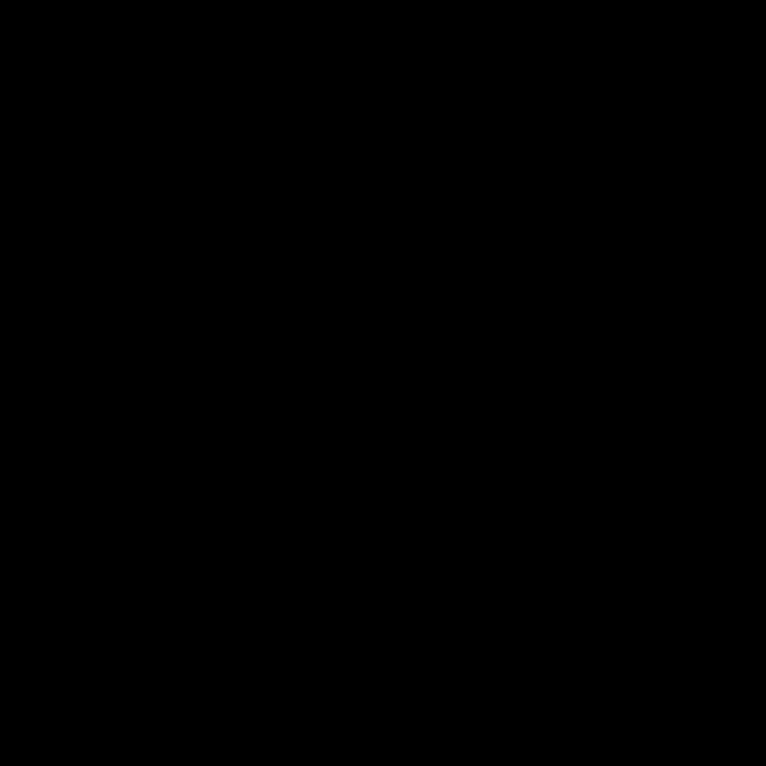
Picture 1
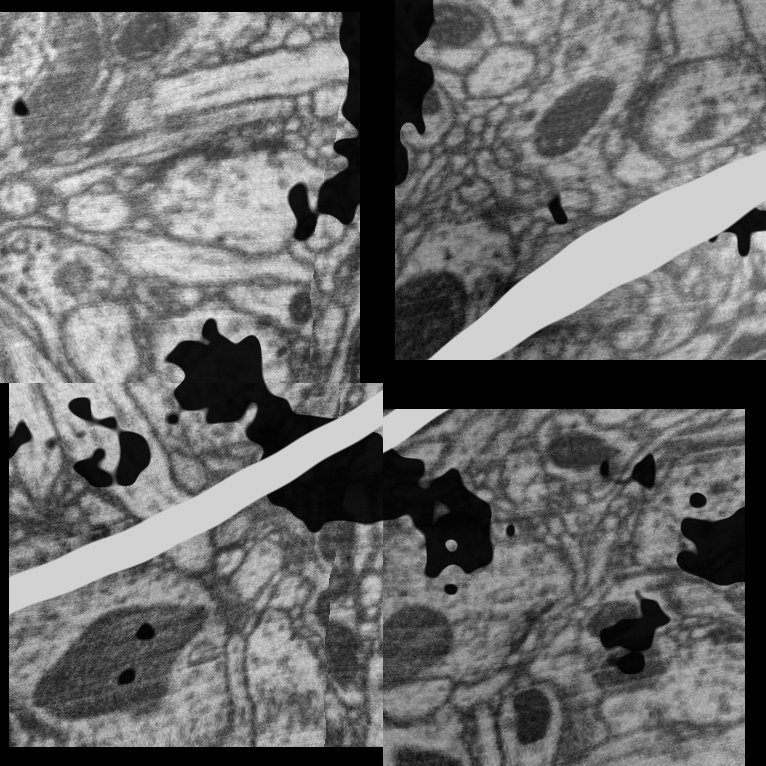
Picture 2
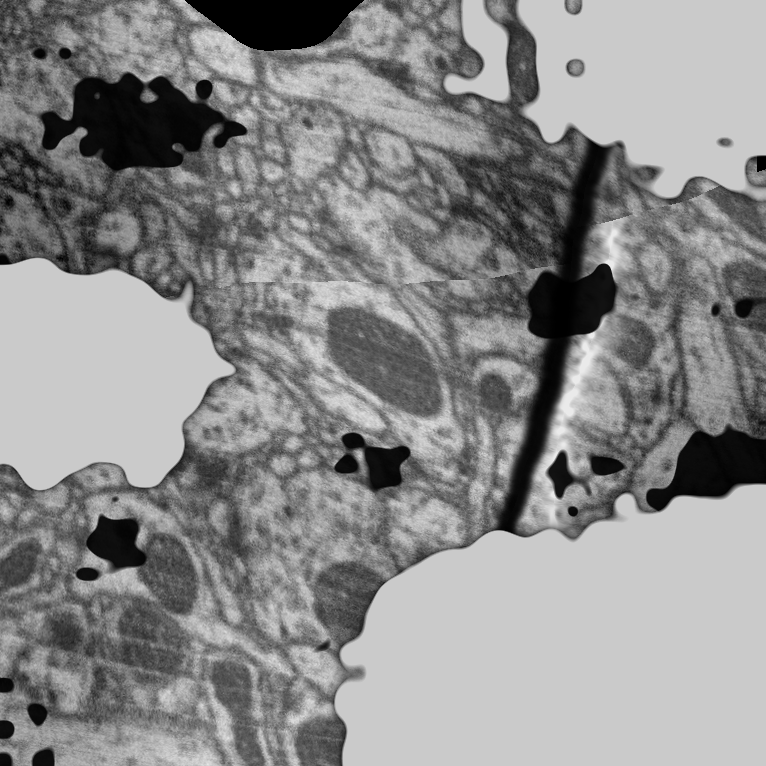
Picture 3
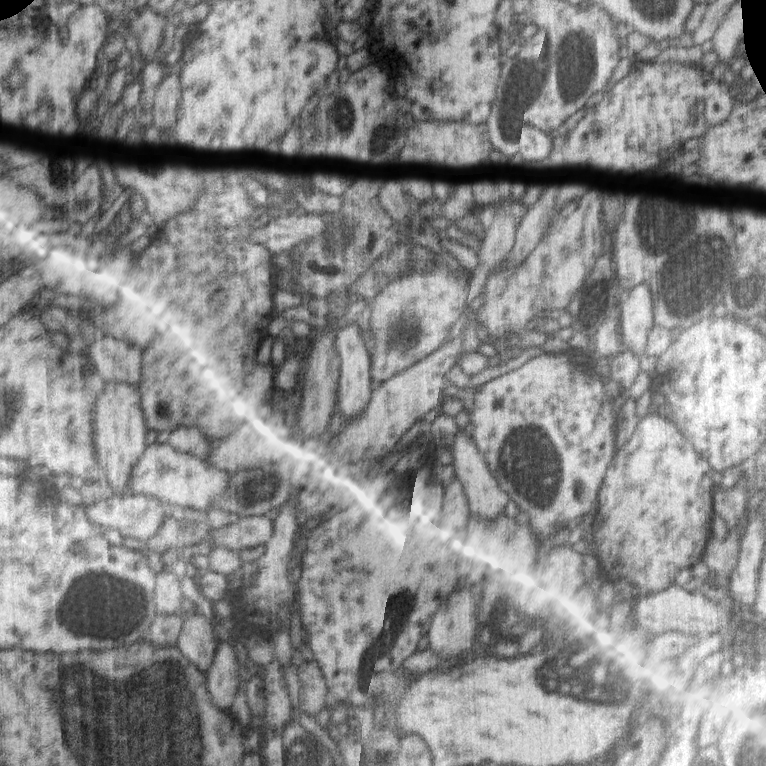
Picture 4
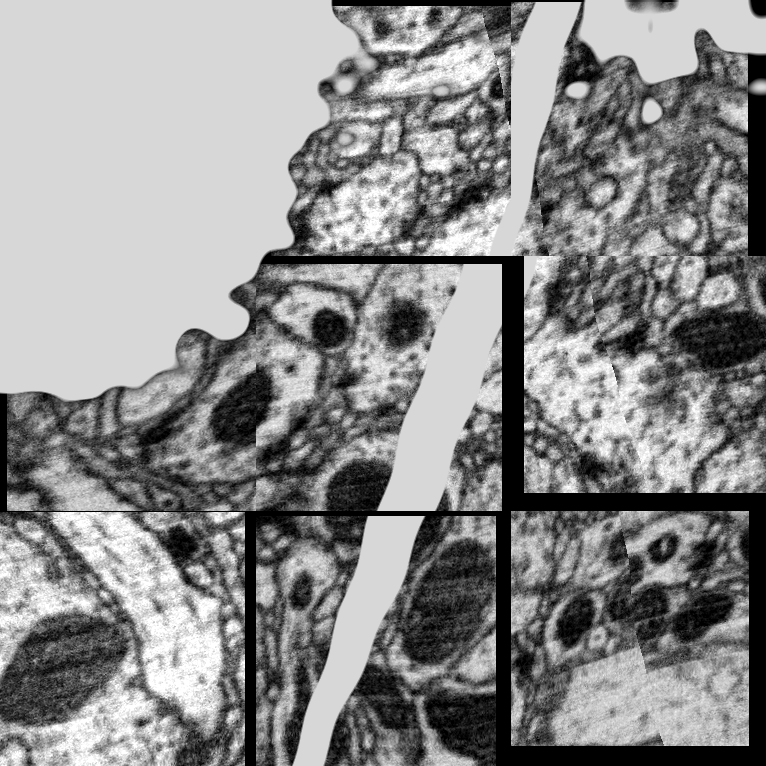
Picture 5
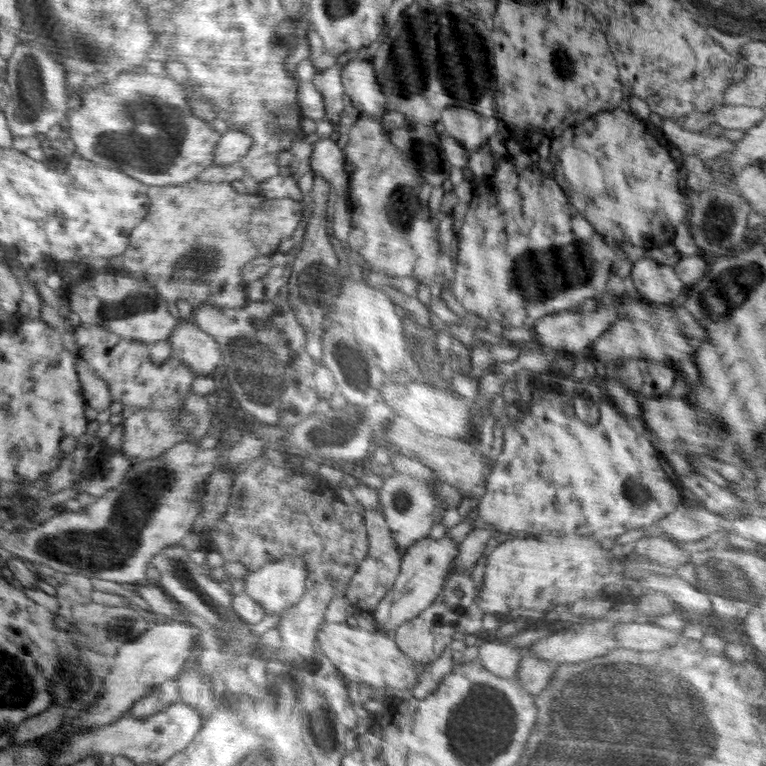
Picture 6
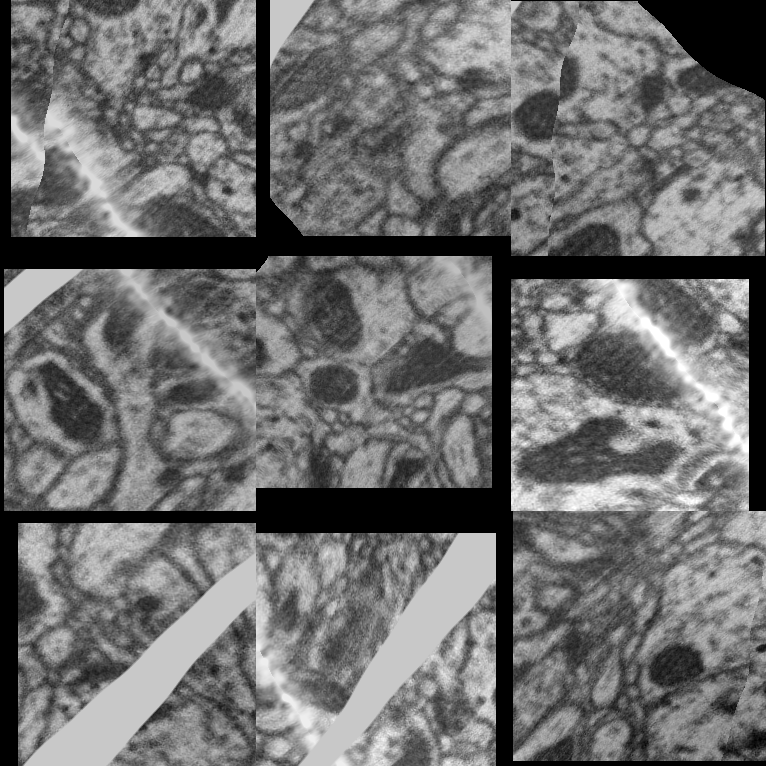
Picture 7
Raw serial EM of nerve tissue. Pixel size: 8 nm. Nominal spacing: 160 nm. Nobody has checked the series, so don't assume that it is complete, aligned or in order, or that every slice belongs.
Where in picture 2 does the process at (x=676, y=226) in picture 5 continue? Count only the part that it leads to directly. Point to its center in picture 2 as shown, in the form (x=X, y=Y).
(x=639, y=170)

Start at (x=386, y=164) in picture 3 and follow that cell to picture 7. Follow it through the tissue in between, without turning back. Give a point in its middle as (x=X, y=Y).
(x=562, y=331)

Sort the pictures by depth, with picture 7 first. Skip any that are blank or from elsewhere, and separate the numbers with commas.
7, 6, 4, 2, 3, 5

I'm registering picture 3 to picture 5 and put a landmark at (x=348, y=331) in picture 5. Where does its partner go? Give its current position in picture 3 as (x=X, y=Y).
(x=455, y=393)

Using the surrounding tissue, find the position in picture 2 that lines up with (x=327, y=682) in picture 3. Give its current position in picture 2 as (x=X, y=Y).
(x=437, y=706)

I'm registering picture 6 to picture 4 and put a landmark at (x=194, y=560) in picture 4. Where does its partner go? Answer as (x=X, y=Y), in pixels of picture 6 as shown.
(x=465, y=632)

